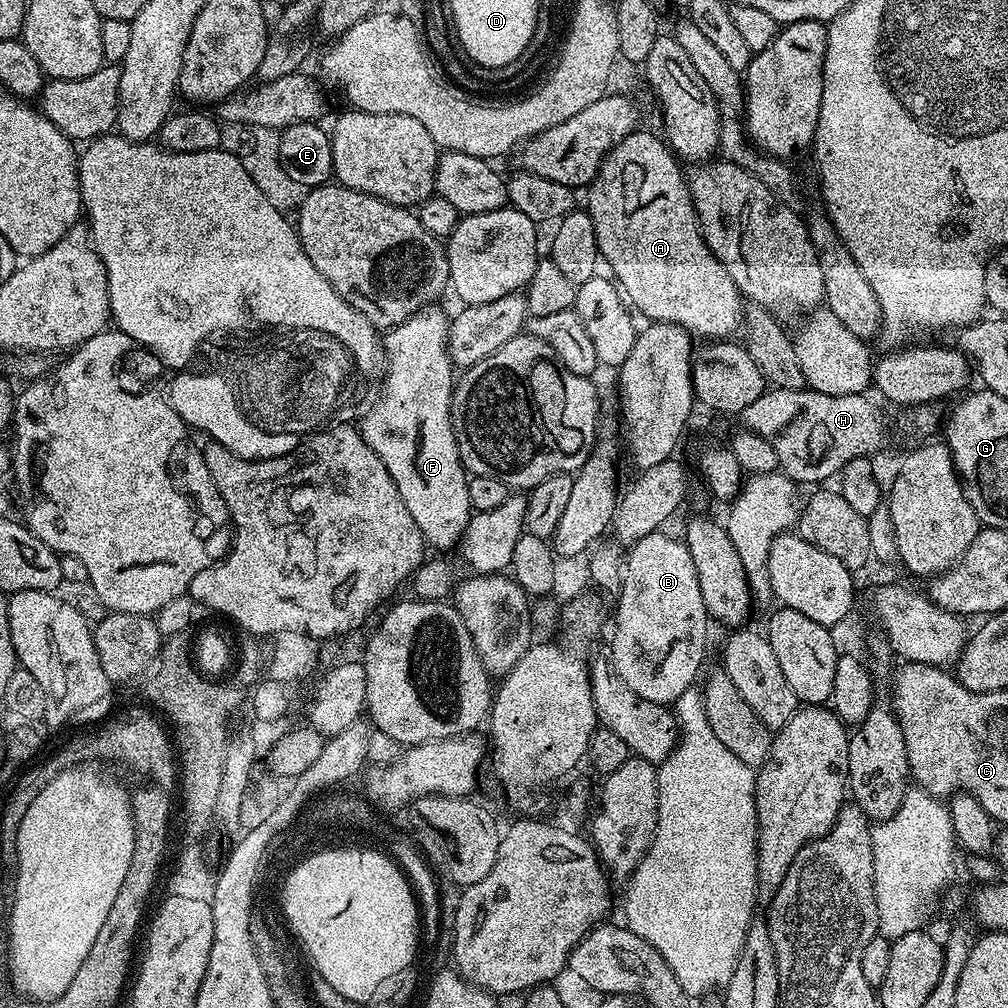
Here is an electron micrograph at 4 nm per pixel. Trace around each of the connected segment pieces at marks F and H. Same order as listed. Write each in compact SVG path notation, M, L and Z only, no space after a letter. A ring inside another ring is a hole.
M429 305L383 335L384 380L376 402L364 421L358 424L358 431L364 441L380 455L380 461L386 466L390 478L394 478L394 486L398 486L398 494L402 494L402 502L406 502L410 518L418 522L418 530L424 535L425 541L431 547L433 544L436 548L455 549L468 521L474 515L474 509L468 493L466 469L460 463L460 451L452 429L454 366L447 348L450 318L439 308L437 305Z
M769 387L742 413L749 429L761 432L774 446L774 450L782 457L782 472L797 485L812 484L820 486L835 477L850 462L850 458L859 456L871 457L884 444L884 416L867 400L864 394L824 394L812 391L809 387L778 388Z

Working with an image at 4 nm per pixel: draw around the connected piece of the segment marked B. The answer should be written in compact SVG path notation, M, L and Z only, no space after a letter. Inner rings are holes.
M661 530L646 534L627 549L626 571L618 585L620 597L616 600L610 659L622 682L638 698L672 706L701 675L710 617L702 602L690 550L683 539L675 540L666 533Z

